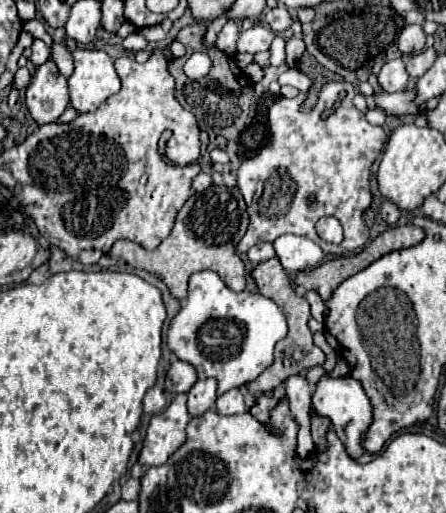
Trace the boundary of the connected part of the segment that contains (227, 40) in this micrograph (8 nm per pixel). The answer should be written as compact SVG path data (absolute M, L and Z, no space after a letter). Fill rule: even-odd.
M228 21L228 23L224 25L224 29L220 31L220 37L218 37L218 43L216 43L216 47L220 47L222 51L228 51L228 53L232 53L232 51L234 51L236 37L238 37L238 33L234 31L234 21Z

